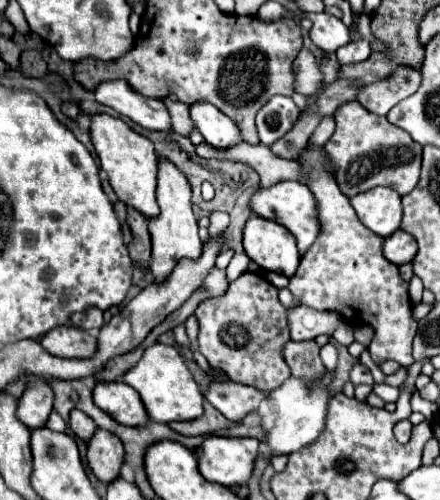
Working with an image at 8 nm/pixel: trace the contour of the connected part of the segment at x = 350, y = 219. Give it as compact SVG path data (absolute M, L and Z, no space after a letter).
M306 145L296 157L296 163L300 163L302 171L308 175L306 185L316 199L320 233L304 255L296 275L290 277L288 289L306 307L316 311L338 311L344 321L370 325L374 329L374 339L368 349L374 363L394 359L402 367L410 367L414 363L412 343L418 321L412 317L408 283L400 277L398 267L382 255L384 239L366 229L356 217L348 197L334 179L334 169L324 147Z

